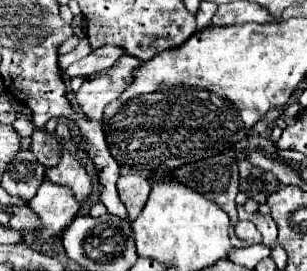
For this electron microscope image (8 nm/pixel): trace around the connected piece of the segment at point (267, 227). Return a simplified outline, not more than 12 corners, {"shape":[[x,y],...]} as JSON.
{"shape":[[237,206],[239,218],[249,218],[263,234],[263,246],[277,244],[277,224],[271,216],[247,214]]}

